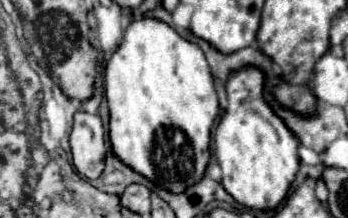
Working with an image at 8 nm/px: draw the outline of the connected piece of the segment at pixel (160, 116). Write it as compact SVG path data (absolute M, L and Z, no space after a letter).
M143 18L127 26L123 42L105 66L105 98L109 104L109 138L113 154L153 184L181 194L195 186L209 164L211 126L219 114L213 74L201 48L181 38L171 26Z

